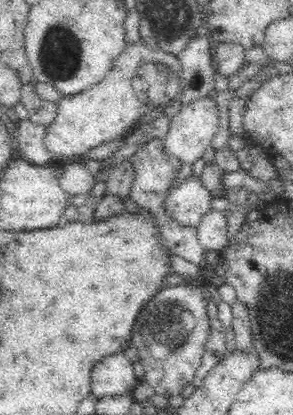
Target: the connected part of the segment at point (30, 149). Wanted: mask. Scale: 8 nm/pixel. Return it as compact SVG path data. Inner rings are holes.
M28 118L21 120L19 124L19 151L18 156L26 159L31 165L53 164L54 156L46 148L45 138L48 126L37 125Z

